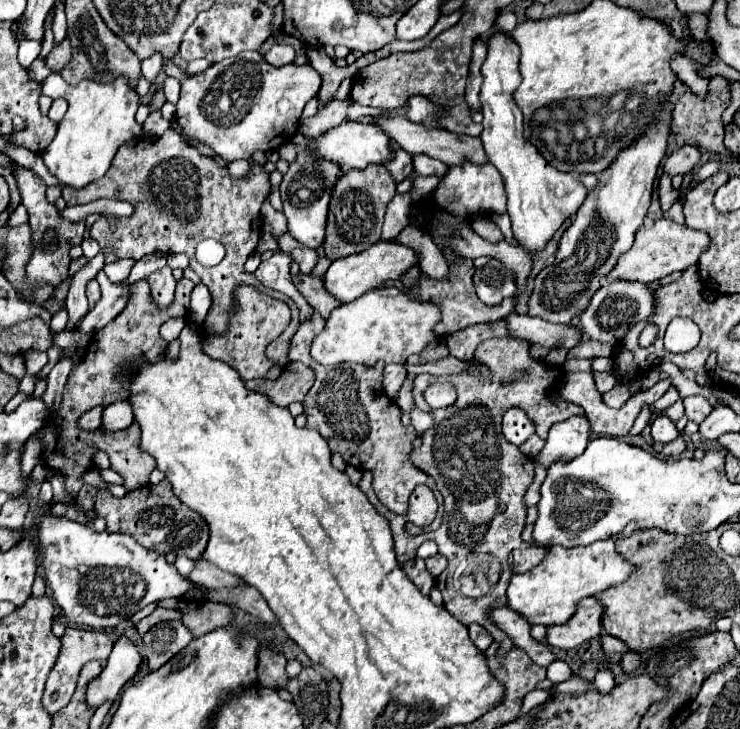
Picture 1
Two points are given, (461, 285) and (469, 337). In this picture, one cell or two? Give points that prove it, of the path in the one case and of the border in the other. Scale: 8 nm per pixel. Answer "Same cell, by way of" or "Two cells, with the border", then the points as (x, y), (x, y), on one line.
Two cells, with the border (446, 338), (447, 335), (474, 324), (492, 323), (507, 317)

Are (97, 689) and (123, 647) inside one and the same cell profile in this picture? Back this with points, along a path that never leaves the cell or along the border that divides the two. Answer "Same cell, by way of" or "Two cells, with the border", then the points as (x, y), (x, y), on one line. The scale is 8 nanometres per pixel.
Same cell, by way of (115, 669)

